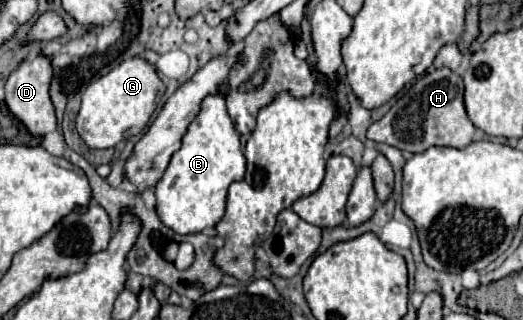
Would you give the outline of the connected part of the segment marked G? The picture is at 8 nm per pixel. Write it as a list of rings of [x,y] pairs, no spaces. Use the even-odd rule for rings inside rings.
[[[133,56],[115,66],[109,74],[91,82],[83,94],[77,114],[77,132],[89,148],[115,148],[121,140],[137,136],[155,112],[165,84],[143,56]]]

